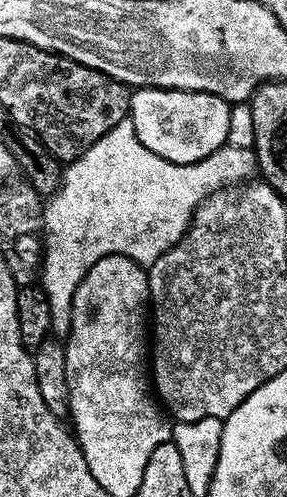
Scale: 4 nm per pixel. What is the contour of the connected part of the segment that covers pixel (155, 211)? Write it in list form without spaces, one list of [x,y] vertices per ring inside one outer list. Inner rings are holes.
[[[130,118],[117,122],[109,134],[99,139],[86,157],[87,180],[91,184],[107,184],[104,188],[83,188],[82,159],[72,160],[63,168],[63,180],[58,190],[46,201],[43,214],[43,231],[45,233],[45,251],[41,269],[41,287],[49,298],[49,314],[51,315],[51,331],[56,337],[66,337],[71,328],[71,311],[73,310],[73,294],[85,278],[85,274],[101,258],[106,256],[128,256],[138,264],[149,266],[165,250],[169,250],[191,227],[195,211],[207,197],[214,192],[224,191],[250,181],[256,175],[257,165],[254,151],[247,148],[218,148],[213,154],[201,158],[192,164],[169,162],[153,150],[145,147],[137,138]],[[115,176],[119,179],[119,188],[111,183]]]

